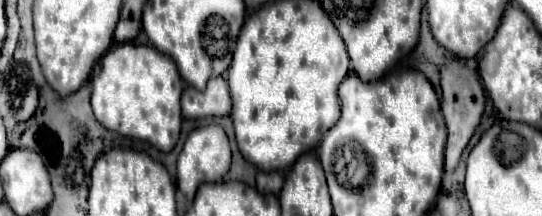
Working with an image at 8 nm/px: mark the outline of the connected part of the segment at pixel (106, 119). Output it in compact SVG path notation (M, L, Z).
M121 44L109 50L93 68L91 74L91 104L95 118L99 118L101 126L107 126L107 130L113 130L121 136L145 140L151 146L159 148L161 152L171 152L179 140L181 132L181 92L183 92L183 82L177 72L177 66L171 58L165 54L157 52L151 46L133 46L133 44Z

